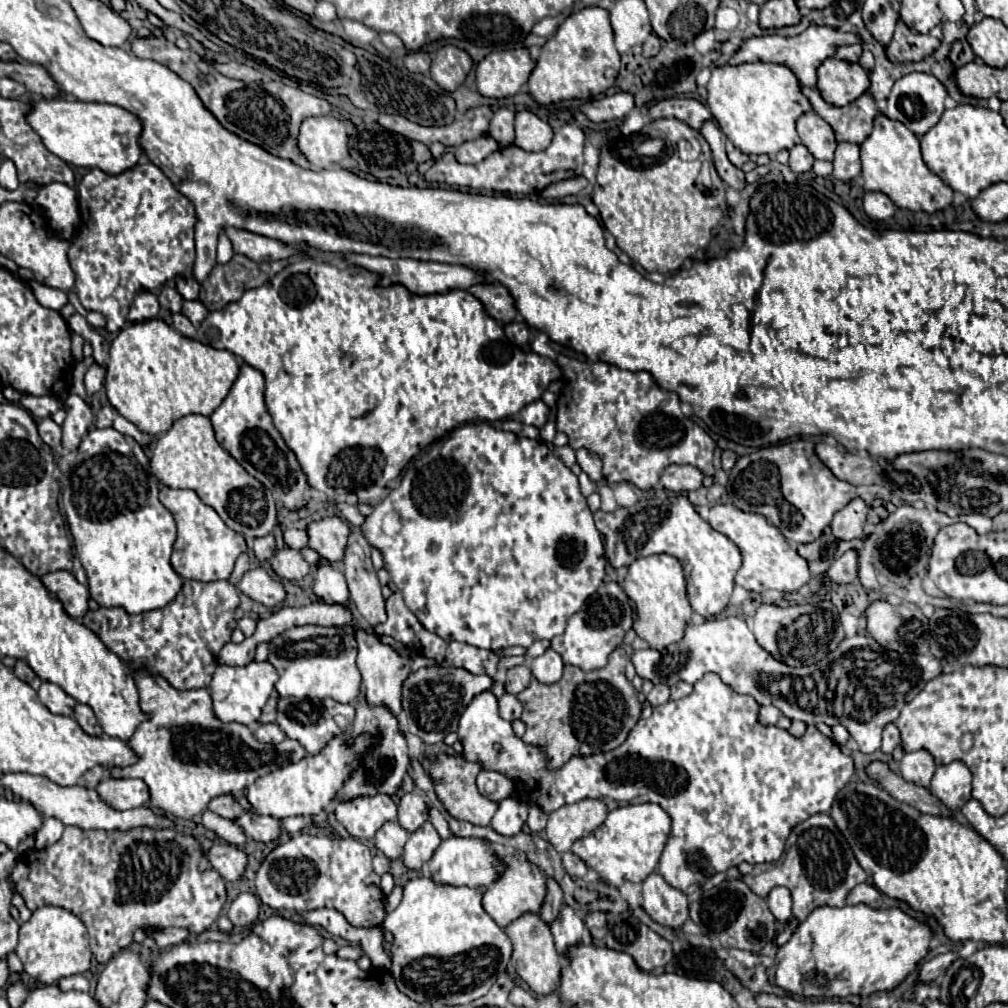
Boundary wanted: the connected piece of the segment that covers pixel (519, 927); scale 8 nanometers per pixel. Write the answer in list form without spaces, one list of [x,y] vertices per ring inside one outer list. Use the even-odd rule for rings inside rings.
[[[522,914],[522,918],[516,918],[514,922],[510,922],[510,926],[504,928],[508,938],[512,940],[512,964],[518,972],[518,976],[528,982],[528,986],[536,992],[536,994],[552,994],[560,982],[560,970],[562,970],[562,956],[556,952],[552,934],[550,934],[550,926],[546,926],[546,922],[542,922],[542,918],[538,914]]]

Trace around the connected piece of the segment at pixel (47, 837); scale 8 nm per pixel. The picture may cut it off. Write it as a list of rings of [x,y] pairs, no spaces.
[[[46,818],[42,828],[36,832],[36,848],[46,848],[58,842],[58,838],[64,832],[64,824],[58,822],[56,818]]]

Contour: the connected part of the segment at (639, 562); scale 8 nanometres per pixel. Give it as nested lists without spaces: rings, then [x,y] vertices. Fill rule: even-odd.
[[[654,554],[646,558],[636,558],[626,572],[622,582],[626,596],[636,604],[636,634],[650,644],[654,650],[664,650],[666,646],[682,640],[684,628],[692,616],[690,602],[686,598],[686,580],[680,562],[670,554]]]

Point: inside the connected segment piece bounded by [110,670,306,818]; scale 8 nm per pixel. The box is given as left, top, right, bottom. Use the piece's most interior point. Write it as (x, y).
(186, 756)

